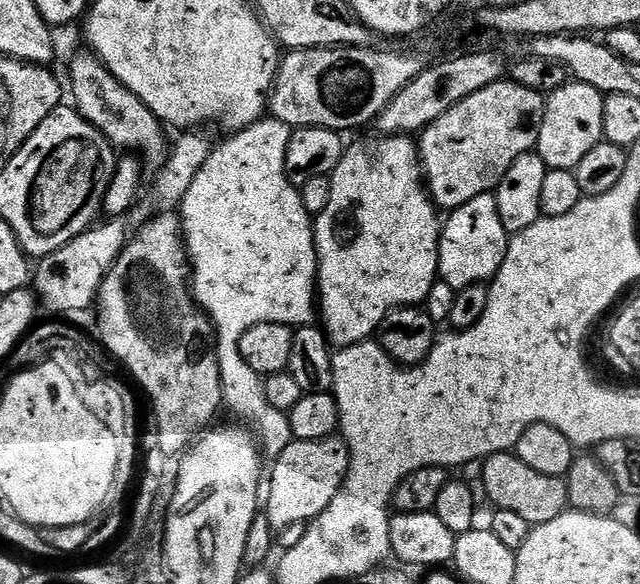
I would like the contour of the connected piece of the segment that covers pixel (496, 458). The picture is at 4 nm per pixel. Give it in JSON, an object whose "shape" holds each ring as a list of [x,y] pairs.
{"shape":[[[514,453],[491,455],[482,464],[482,467],[483,476],[481,476],[481,482],[486,485],[490,502],[498,510],[517,513],[520,517],[525,517],[525,521],[532,525],[544,523],[545,521],[553,521],[553,517],[557,517],[562,511],[568,510],[566,478],[558,475],[537,473],[537,469],[529,469],[529,465],[525,465],[525,461],[521,461],[519,456]]]}

